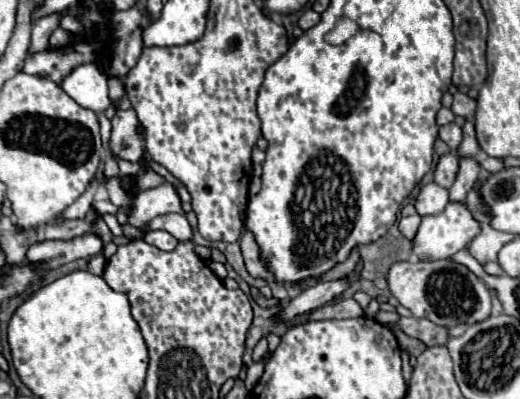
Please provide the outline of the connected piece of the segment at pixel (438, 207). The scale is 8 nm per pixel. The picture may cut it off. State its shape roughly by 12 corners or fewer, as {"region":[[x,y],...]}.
{"region":[[438,183],[420,187],[416,211],[438,215],[448,203],[448,189]]}

